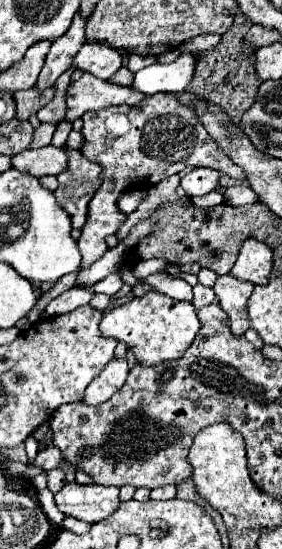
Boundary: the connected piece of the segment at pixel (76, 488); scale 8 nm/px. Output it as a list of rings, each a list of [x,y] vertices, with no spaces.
[[[67,482],[55,494],[55,504],[65,516],[73,516],[87,524],[95,524],[111,516],[119,508],[121,500],[119,488],[99,484],[81,486],[77,482]]]

